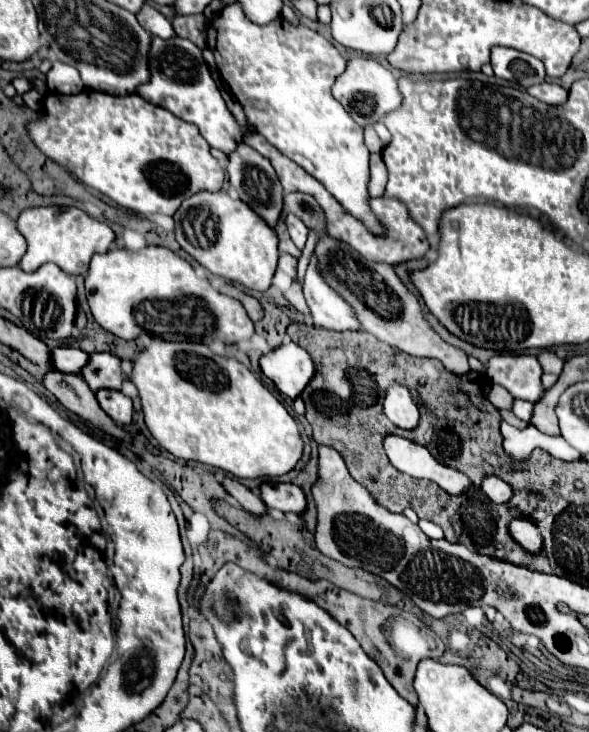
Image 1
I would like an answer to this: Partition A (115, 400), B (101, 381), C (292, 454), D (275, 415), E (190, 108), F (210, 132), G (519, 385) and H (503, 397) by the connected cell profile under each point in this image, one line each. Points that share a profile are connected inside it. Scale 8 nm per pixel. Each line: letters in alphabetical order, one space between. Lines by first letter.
A
B
C D
E F
G
H

